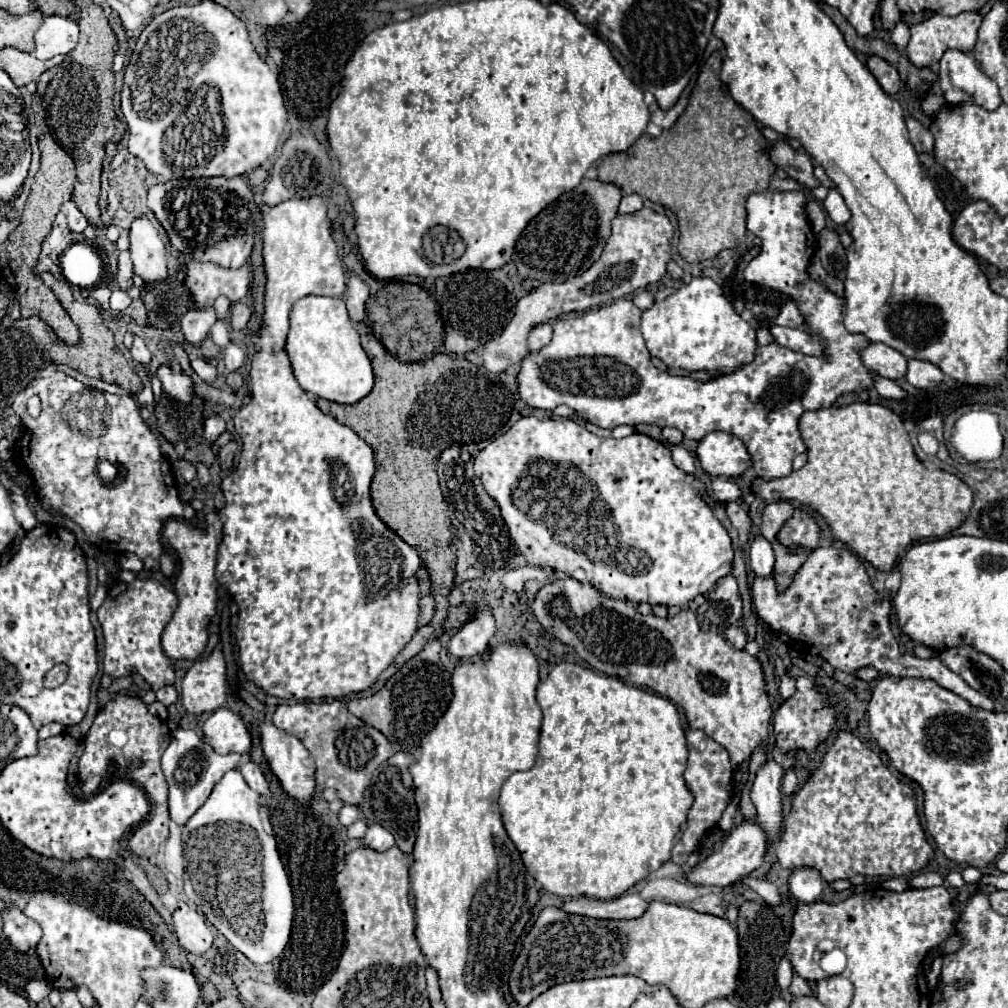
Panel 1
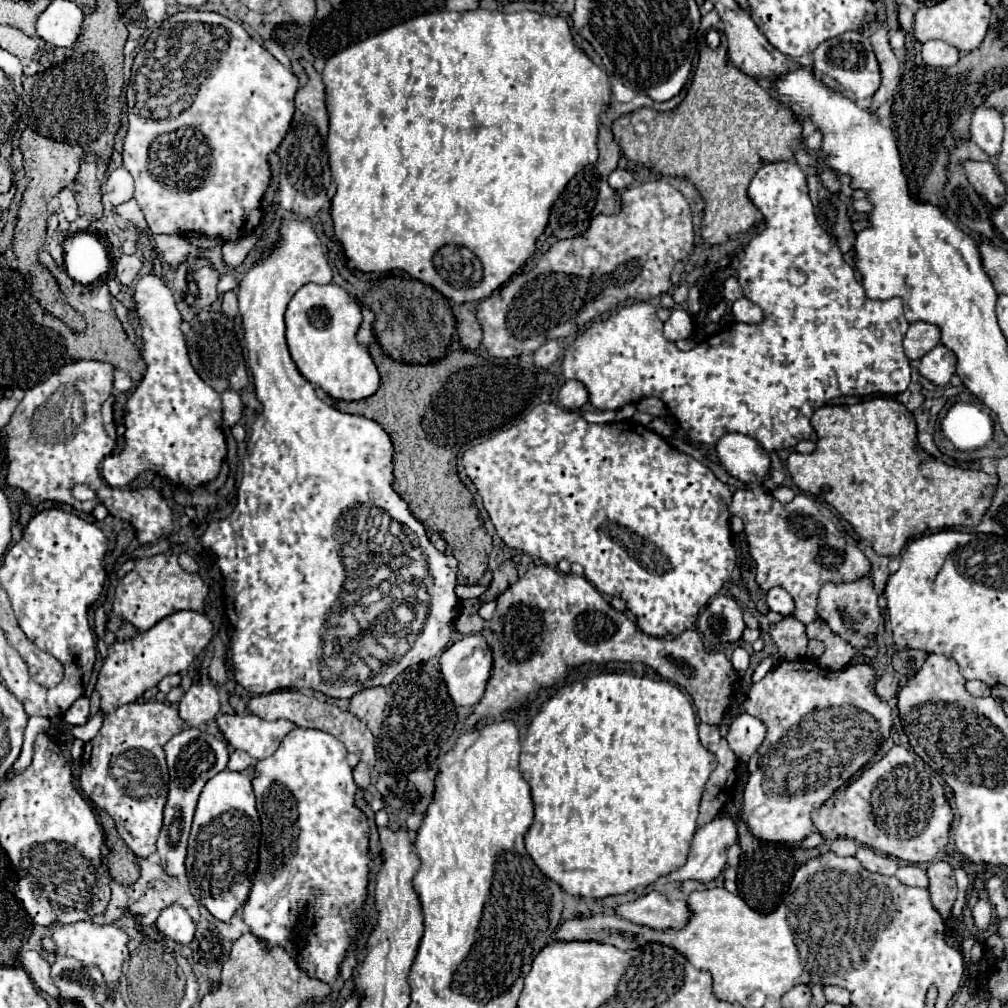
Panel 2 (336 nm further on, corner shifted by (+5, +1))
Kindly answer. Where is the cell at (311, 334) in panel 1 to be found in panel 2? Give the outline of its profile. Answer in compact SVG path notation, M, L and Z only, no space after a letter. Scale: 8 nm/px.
M336 284L302 286L286 310L286 340L294 364L312 386L322 388L336 400L364 400L372 396L380 384L368 350L356 342L360 322L360 306Z

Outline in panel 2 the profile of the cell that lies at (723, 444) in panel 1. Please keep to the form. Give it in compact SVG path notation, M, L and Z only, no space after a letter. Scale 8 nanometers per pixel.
M724 434L716 442L716 454L728 474L744 484L762 484L768 478L770 456L746 434Z

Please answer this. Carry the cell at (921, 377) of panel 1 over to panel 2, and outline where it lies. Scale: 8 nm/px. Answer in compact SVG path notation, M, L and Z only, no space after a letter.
M942 344L932 348L926 356L920 358L918 372L928 378L934 386L946 386L954 374L956 356Z

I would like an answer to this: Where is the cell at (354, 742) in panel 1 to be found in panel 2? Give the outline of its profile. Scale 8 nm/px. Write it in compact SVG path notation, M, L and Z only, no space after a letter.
M278 690L278 692L270 692L270 694L262 694L262 696L254 696L250 700L250 710L252 714L256 712L256 716L260 716L262 720L288 720L300 728L316 728L316 730L324 730L328 734L332 734L334 738L338 738L340 742L344 742L348 752L354 752L360 762L364 762L368 768L372 768L376 764L376 750L374 750L374 736L368 730L368 726L356 718L354 714L340 710L338 706L326 702L326 700L318 700L314 696L302 694L300 690Z

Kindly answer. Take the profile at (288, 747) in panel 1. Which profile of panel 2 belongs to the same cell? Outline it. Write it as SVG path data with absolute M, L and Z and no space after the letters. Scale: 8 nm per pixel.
M294 728L284 736L278 750L256 762L256 774L252 780L256 794L256 808L262 820L260 838L260 870L252 878L252 894L248 906L244 906L244 922L252 934L270 944L292 948L292 928L306 910L314 916L314 928L306 936L306 946L298 960L312 978L332 984L338 974L338 966L344 960L346 948L352 936L358 936L362 924L362 902L368 886L368 822L362 810L354 806L356 784L352 770L346 762L346 748L332 734L322 730Z

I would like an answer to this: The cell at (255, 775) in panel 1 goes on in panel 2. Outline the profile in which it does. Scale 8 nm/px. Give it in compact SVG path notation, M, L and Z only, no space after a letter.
M234 750L234 752L230 754L228 770L234 770L234 772L242 772L242 770L250 768L250 764L252 764L252 758L250 758L246 752L242 752L242 750Z

